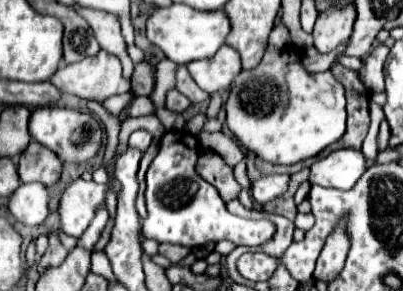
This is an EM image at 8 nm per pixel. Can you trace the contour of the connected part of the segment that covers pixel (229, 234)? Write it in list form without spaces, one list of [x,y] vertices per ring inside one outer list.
[[[177,130],[163,134],[159,154],[147,170],[147,218],[143,222],[143,236],[187,248],[219,240],[229,240],[237,246],[261,246],[271,240],[275,224],[269,220],[247,220],[231,214],[219,192],[195,172],[197,156],[199,140],[193,134]]]

